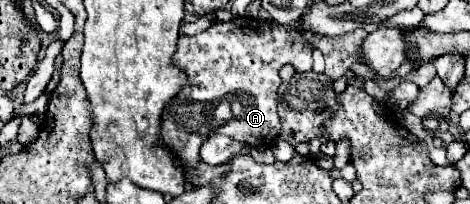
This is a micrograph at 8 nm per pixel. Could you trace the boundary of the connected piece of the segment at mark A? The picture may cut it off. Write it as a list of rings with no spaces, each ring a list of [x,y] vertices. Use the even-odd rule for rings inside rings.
[[[236,17],[226,23],[214,21],[210,29],[198,35],[180,33],[172,63],[186,73],[188,81],[162,111],[162,141],[188,167],[200,161],[200,145],[212,133],[226,135],[250,147],[270,147],[280,133],[276,111],[278,69],[292,63],[296,71],[312,71],[312,51],[312,43],[296,27],[284,27],[274,21],[262,23],[250,17]]]

